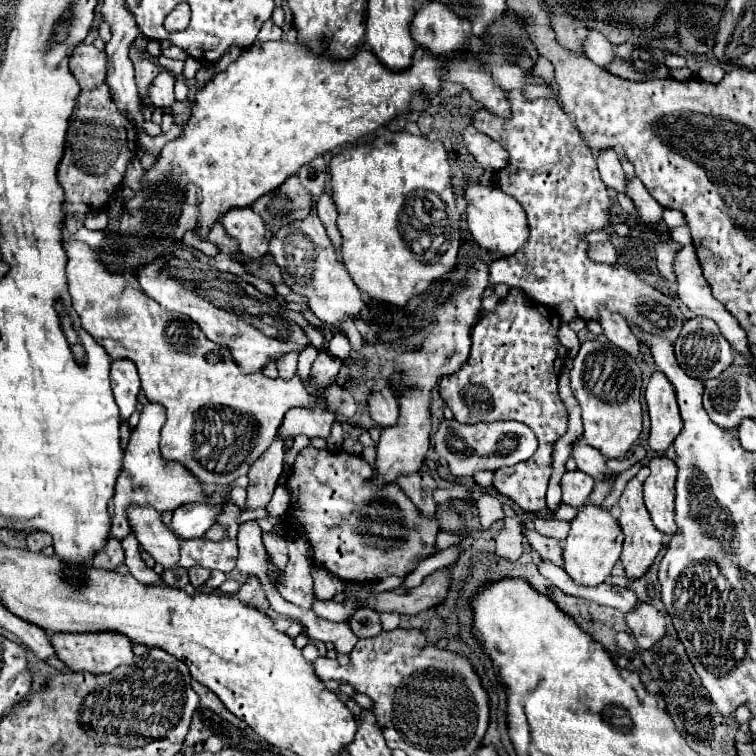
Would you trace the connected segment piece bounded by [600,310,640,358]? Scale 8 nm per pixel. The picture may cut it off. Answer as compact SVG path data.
M600 310L600 324L604 328L604 336L612 344L622 348L624 352L630 352L630 356L634 356L634 358L640 356L638 338L630 332L626 320L620 314L614 314L614 312L608 312L608 310Z

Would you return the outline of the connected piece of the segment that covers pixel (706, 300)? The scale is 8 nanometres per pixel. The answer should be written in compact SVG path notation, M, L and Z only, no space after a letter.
M692 244L682 246L682 250L678 252L676 262L674 262L674 272L676 272L676 276L678 276L678 298L680 298L696 316L712 318L712 320L718 324L720 332L726 336L726 340L732 344L732 348L738 350L738 352L742 352L742 354L746 354L746 356L750 358L746 332L740 328L738 320L734 320L734 316L724 308L724 304L718 302L718 300L712 296L710 284L706 284L706 280L704 280L704 276L702 276L702 270L700 270L700 264L698 264L698 258L696 258L696 250L694 250Z

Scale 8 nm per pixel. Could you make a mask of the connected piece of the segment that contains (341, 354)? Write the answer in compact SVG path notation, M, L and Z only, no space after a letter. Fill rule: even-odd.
M316 204L314 208L310 210L310 216L306 220L294 220L292 224L286 224L274 238L272 238L272 250L270 254L276 258L276 262L282 266L282 276L284 276L284 282L296 292L296 294L302 294L306 296L308 301L306 305L310 310L319 318L336 326L340 332L334 334L334 338L328 342L328 350L338 356L338 358L348 358L350 356L350 342L346 338L346 334L342 332L342 326L340 326L340 320L344 314L356 314L360 312L364 306L361 292L356 288L356 284L350 280L346 268L338 262L332 246L330 246L330 240L326 236L326 230L322 226L322 222L318 220L316 216ZM292 234L302 234L302 244L308 244L312 246L312 266L314 266L314 272L310 278L302 278L302 276L296 276L296 274L290 274L284 270L284 256L290 256L290 252L298 252L298 244L300 240L298 238L292 238Z

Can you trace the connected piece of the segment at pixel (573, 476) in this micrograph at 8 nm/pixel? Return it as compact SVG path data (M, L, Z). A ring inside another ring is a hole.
M574 470L562 476L560 486L562 486L562 502L574 508L580 508L588 502L588 496L592 494L592 488L594 488L594 480L588 474Z

